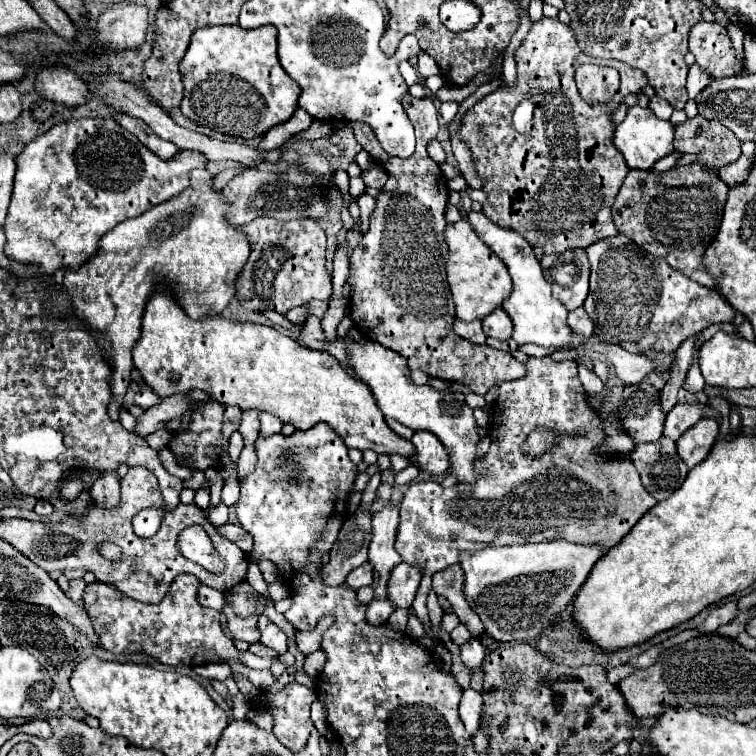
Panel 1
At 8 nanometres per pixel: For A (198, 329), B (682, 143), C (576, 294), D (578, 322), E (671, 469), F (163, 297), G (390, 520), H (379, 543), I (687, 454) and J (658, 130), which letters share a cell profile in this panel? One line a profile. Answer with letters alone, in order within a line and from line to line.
A F
B
C
D
E
G H
I
J

